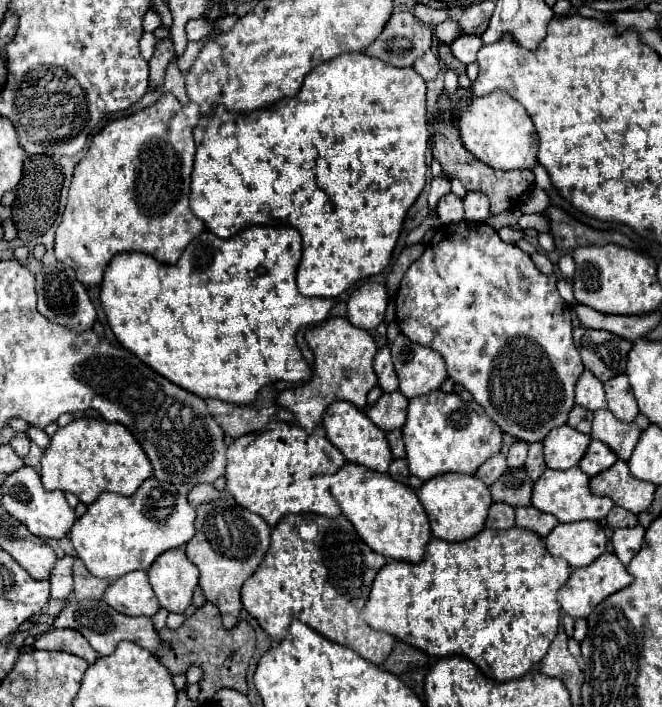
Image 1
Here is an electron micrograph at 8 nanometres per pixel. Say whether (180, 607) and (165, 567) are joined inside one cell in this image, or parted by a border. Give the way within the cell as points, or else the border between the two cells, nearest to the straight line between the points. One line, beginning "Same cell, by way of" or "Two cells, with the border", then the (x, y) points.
Same cell, by way of (182, 596)

